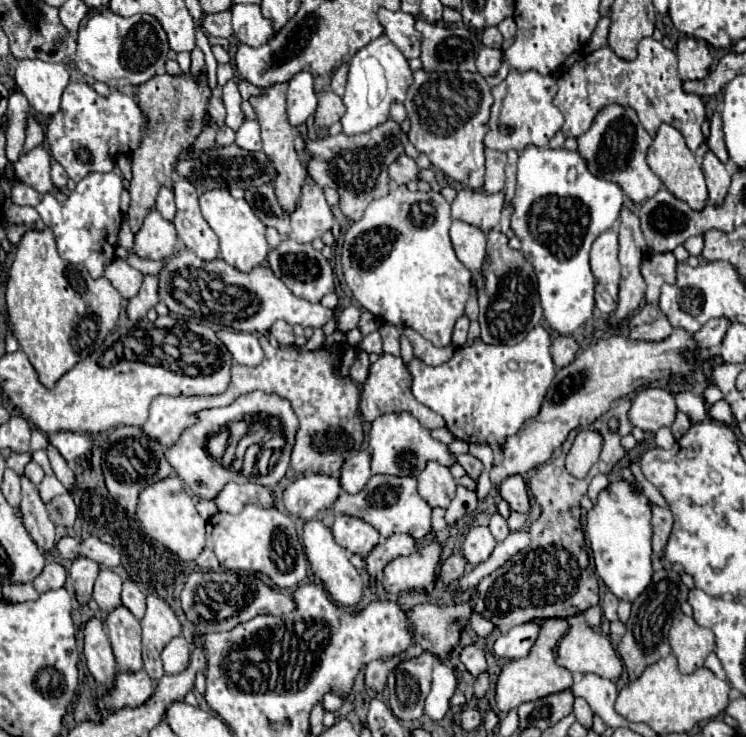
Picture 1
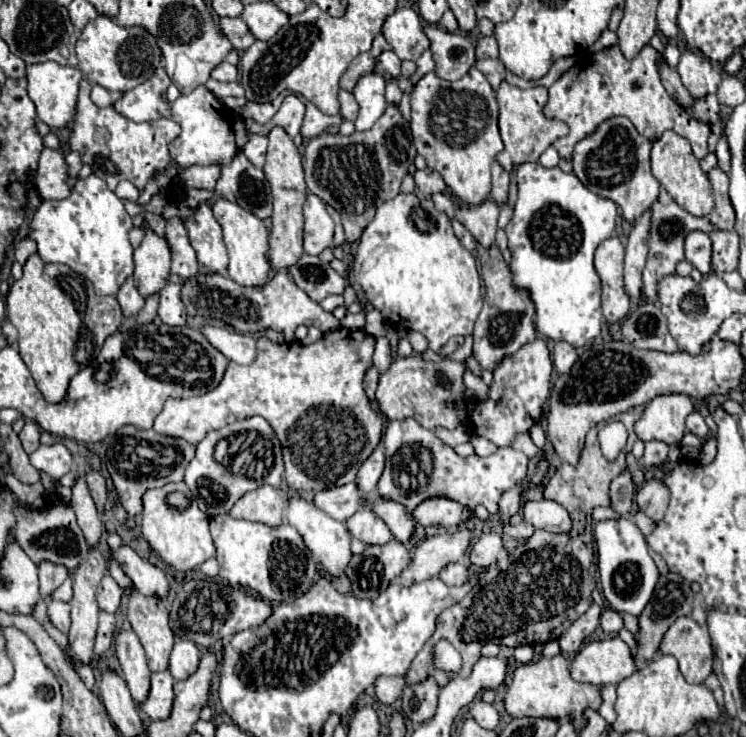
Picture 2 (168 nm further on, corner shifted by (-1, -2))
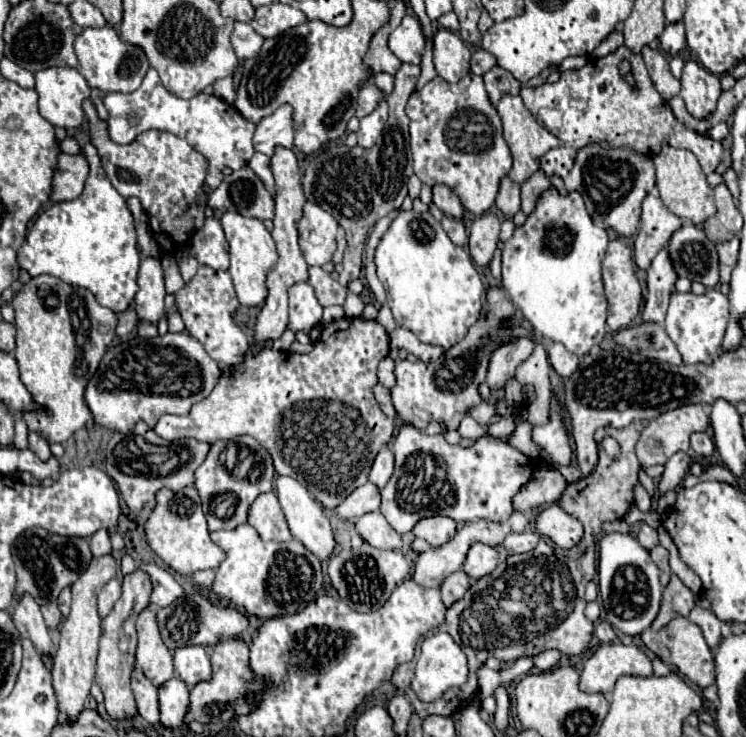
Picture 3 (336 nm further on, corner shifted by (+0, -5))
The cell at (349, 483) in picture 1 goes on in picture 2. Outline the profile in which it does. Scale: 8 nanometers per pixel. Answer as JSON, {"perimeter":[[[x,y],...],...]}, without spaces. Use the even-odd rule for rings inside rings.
{"perimeter":[[[380,444],[370,454],[370,458],[366,458],[366,462],[358,468],[358,478],[356,478],[358,490],[362,490],[364,494],[376,490],[376,482],[378,482],[382,470],[384,470],[384,448]]]}

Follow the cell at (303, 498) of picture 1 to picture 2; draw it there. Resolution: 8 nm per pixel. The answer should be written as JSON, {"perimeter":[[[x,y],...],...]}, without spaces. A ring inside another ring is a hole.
{"perimeter":[[[346,484],[346,486],[334,486],[330,490],[320,490],[314,492],[312,498],[314,506],[318,506],[322,512],[326,512],[330,518],[344,522],[350,518],[356,510],[360,510],[364,504],[360,504],[360,492],[356,484]]]}

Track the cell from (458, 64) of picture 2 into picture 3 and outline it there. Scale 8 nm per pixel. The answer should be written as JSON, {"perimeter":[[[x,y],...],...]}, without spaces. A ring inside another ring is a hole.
{"perimeter":[[[439,29],[435,33],[435,71],[447,83],[457,83],[461,77],[469,73],[471,51],[453,31]]]}

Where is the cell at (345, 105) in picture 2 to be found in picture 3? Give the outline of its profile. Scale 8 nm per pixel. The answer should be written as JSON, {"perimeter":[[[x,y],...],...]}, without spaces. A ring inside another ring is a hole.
{"perimeter":[[[369,83],[369,85],[365,85],[361,91],[359,91],[359,107],[357,107],[357,117],[361,119],[361,117],[365,117],[365,115],[369,115],[373,109],[377,109],[377,105],[379,105],[379,101],[383,101],[383,93],[381,93],[381,89],[379,87],[375,87],[373,83]]]}

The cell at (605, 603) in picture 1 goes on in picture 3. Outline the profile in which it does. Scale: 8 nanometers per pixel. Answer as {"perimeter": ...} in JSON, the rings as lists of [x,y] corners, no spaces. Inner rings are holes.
{"perimeter":[[[599,621],[595,625],[595,637],[601,641],[601,643],[611,643],[617,635],[613,631],[613,627],[607,623],[607,621]]]}

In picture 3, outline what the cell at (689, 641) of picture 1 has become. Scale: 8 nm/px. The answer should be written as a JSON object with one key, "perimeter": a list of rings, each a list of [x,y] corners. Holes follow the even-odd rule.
{"perimeter":[[[677,617],[673,619],[667,627],[663,627],[661,631],[643,631],[641,641],[645,643],[647,649],[651,649],[663,663],[673,665],[679,673],[683,673],[687,679],[691,679],[695,685],[699,687],[709,687],[715,683],[715,665],[713,665],[713,655],[703,639],[701,629],[691,623],[685,617]]]}

